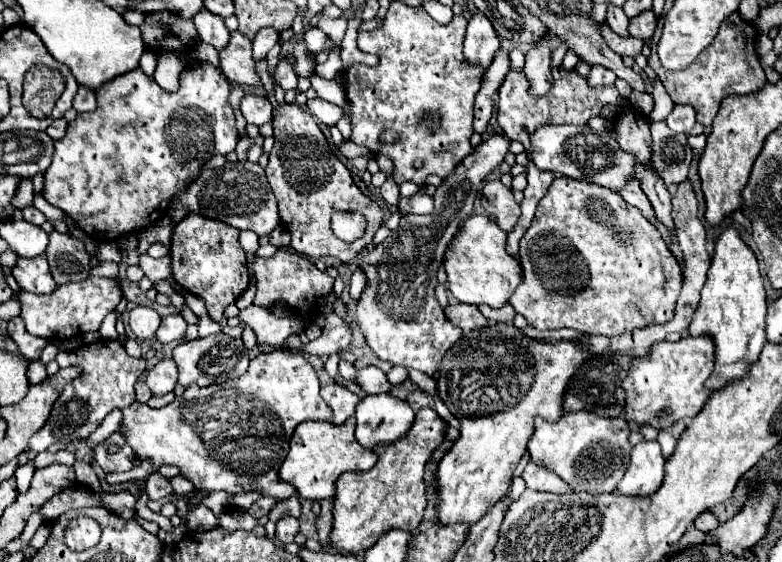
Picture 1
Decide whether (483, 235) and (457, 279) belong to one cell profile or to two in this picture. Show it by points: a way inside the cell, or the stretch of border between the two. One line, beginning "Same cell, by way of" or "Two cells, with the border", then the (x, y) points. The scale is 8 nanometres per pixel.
Same cell, by way of (480, 265)

